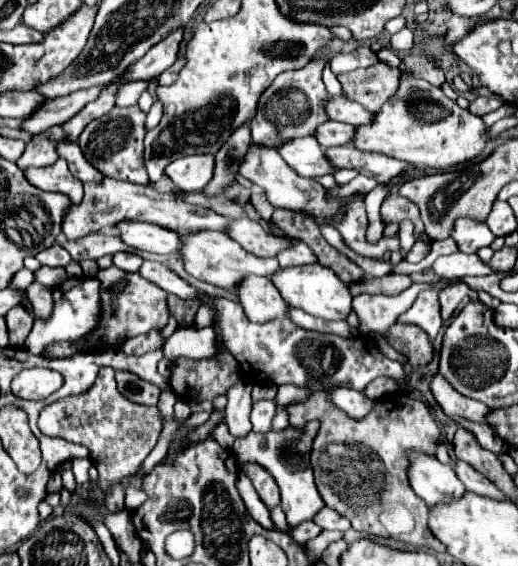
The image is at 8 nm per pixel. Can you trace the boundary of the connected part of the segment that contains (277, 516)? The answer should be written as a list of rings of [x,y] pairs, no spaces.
[[[274,507],[274,509],[270,511],[270,515],[272,515],[272,521],[274,521],[274,527],[276,527],[276,531],[290,535],[290,533],[288,533],[288,531],[290,531],[290,525],[286,523],[282,509],[280,509],[280,507]]]

